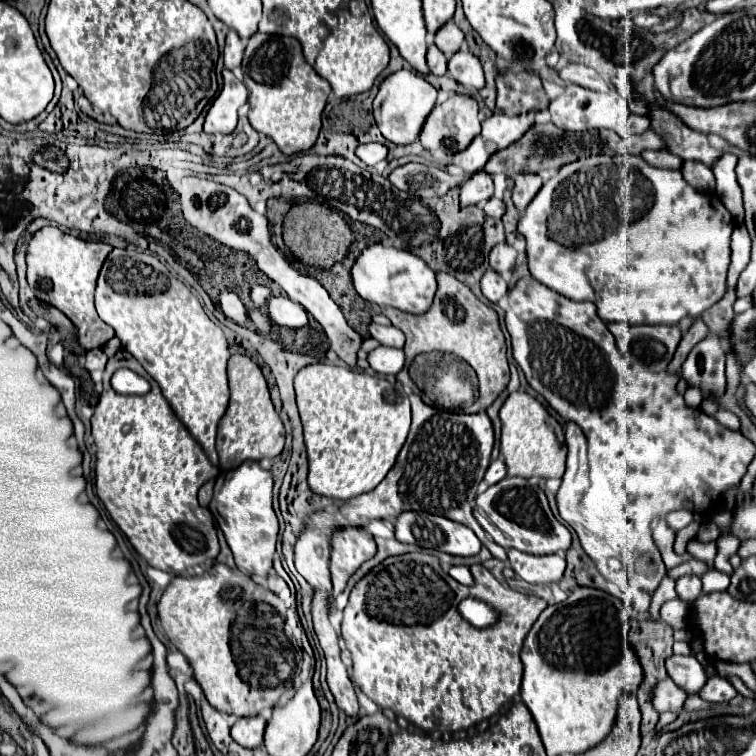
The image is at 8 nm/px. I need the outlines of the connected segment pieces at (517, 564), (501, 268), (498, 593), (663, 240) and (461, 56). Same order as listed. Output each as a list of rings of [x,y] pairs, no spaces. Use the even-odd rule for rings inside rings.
[[[508,549],[508,559],[510,559],[514,573],[534,585],[560,581],[566,569],[566,559],[560,553],[530,555],[530,553]]]
[[[502,243],[502,245],[496,245],[492,249],[492,253],[490,253],[490,267],[494,271],[498,271],[500,275],[506,275],[508,271],[514,269],[514,265],[516,265],[516,251],[510,245]]]
[[[406,553],[388,557],[356,583],[344,609],[342,639],[352,653],[356,685],[382,709],[392,709],[396,715],[406,717],[410,723],[426,731],[460,731],[474,727],[476,723],[490,719],[508,699],[520,693],[522,641],[532,623],[546,609],[544,599],[524,595],[502,585],[482,565],[472,565],[472,575],[476,585],[464,587],[440,569],[434,555]],[[466,597],[476,597],[490,603],[490,607],[498,607],[498,611],[502,611],[502,619],[498,619],[494,627],[486,627],[482,631],[478,631],[478,627],[470,627],[458,611],[460,601]]]
[[[592,155],[592,157],[578,159],[574,163],[568,163],[566,167],[560,167],[558,173],[544,183],[544,187],[538,191],[538,195],[532,199],[532,203],[526,207],[524,215],[518,221],[518,231],[526,239],[528,267],[534,279],[558,291],[560,295],[566,295],[568,299],[594,301],[598,307],[598,315],[602,317],[604,323],[622,321],[628,325],[676,325],[682,317],[690,317],[690,319],[700,317],[706,309],[718,303],[726,291],[726,273],[730,267],[730,251],[732,251],[730,249],[732,229],[734,229],[734,219],[728,213],[728,209],[722,205],[716,193],[696,191],[684,181],[680,171],[652,167],[638,155],[616,155],[616,157]]]
[[[460,49],[456,55],[452,55],[452,59],[448,61],[448,73],[456,83],[464,87],[474,87],[474,89],[484,87],[484,73],[480,61],[468,49]]]

